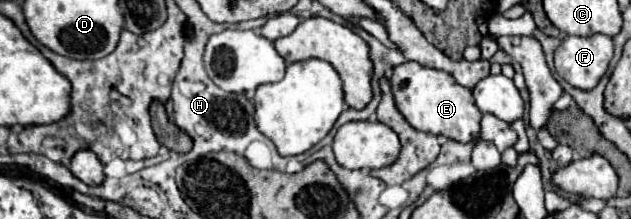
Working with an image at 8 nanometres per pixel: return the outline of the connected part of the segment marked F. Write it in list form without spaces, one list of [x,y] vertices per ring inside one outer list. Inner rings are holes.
[[[608,35],[566,37],[554,53],[556,73],[578,89],[594,89],[612,59],[612,39]]]

